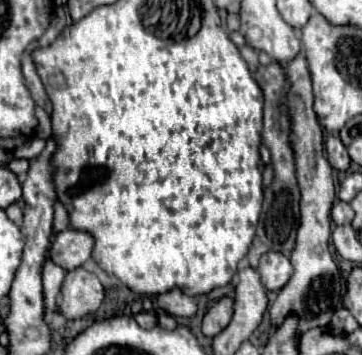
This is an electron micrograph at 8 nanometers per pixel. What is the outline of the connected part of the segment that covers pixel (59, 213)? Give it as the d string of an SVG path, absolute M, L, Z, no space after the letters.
M55 201L53 209L55 209L55 213L53 213L53 235L57 235L59 231L65 231L65 227L69 227L69 217L67 217L65 207L59 201Z

